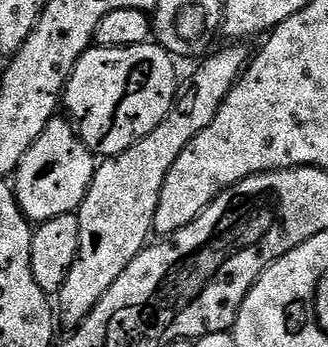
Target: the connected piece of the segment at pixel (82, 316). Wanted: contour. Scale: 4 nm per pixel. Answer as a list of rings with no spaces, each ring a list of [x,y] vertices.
[[[226,45],[230,46],[215,49],[195,65],[199,66],[194,75],[181,83],[174,106],[160,125],[132,144],[132,148],[120,152],[115,158],[105,159],[95,169],[88,196],[76,212],[80,224],[78,255],[68,272],[68,280],[64,280],[56,295],[61,325],[63,322],[69,328],[77,328],[90,315],[92,308],[104,300],[120,272],[124,272],[124,268],[128,268],[128,264],[132,264],[151,241],[156,204],[160,204],[160,192],[172,164],[176,164],[176,156],[180,156],[180,152],[184,152],[184,148],[188,148],[188,144],[212,124],[216,112],[220,112],[222,102],[232,92],[252,57],[251,51],[242,47],[245,45]]]

